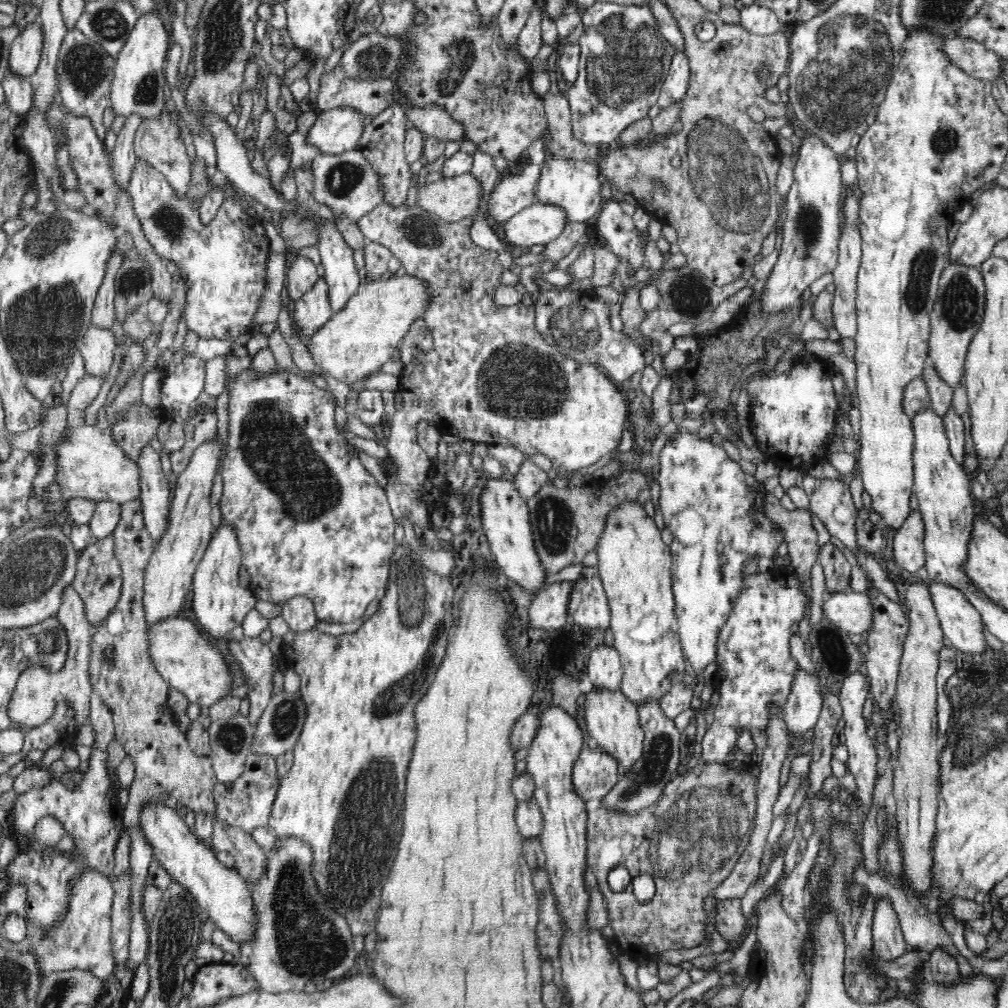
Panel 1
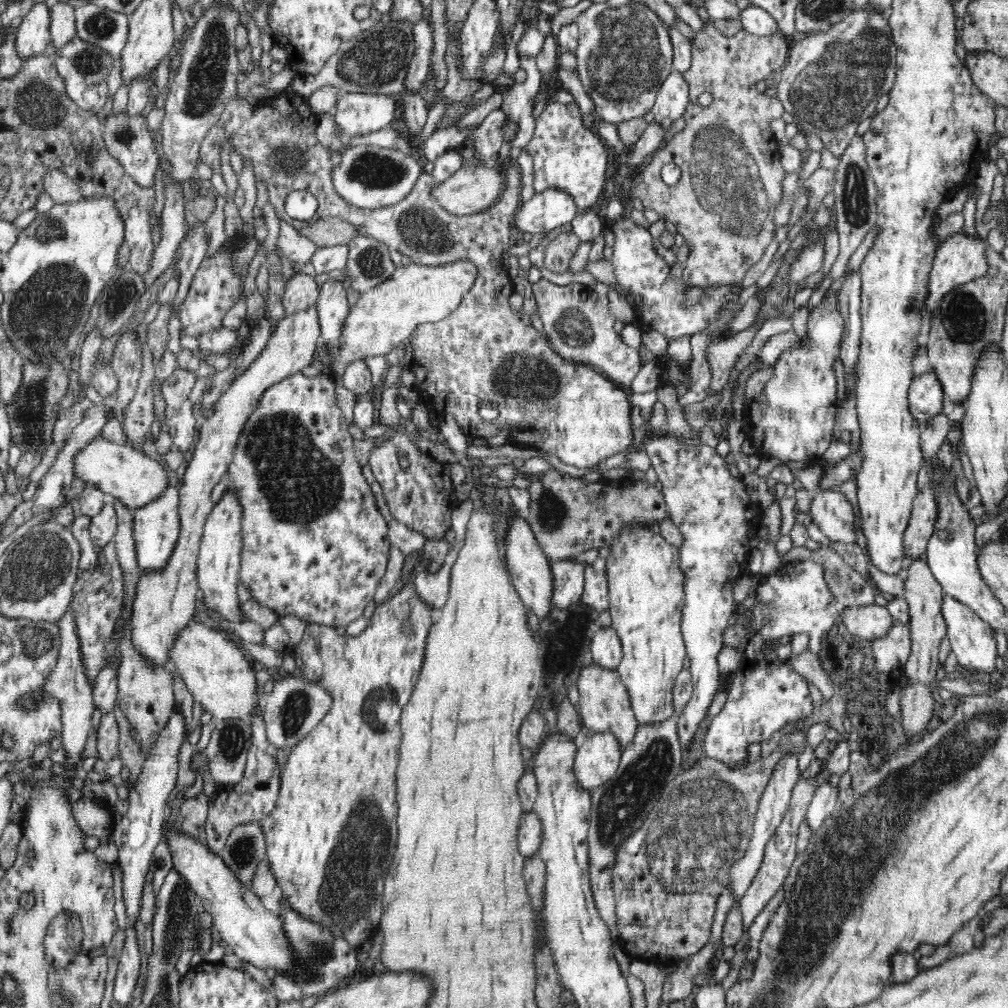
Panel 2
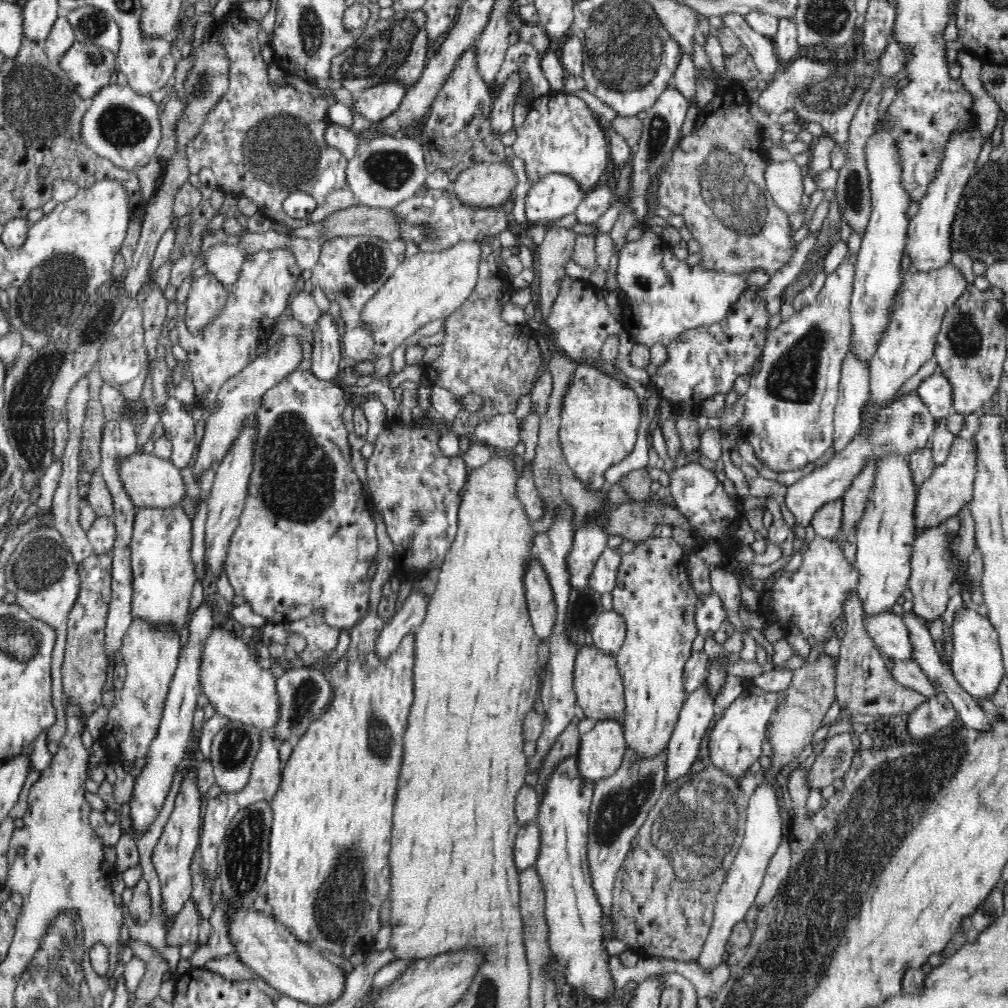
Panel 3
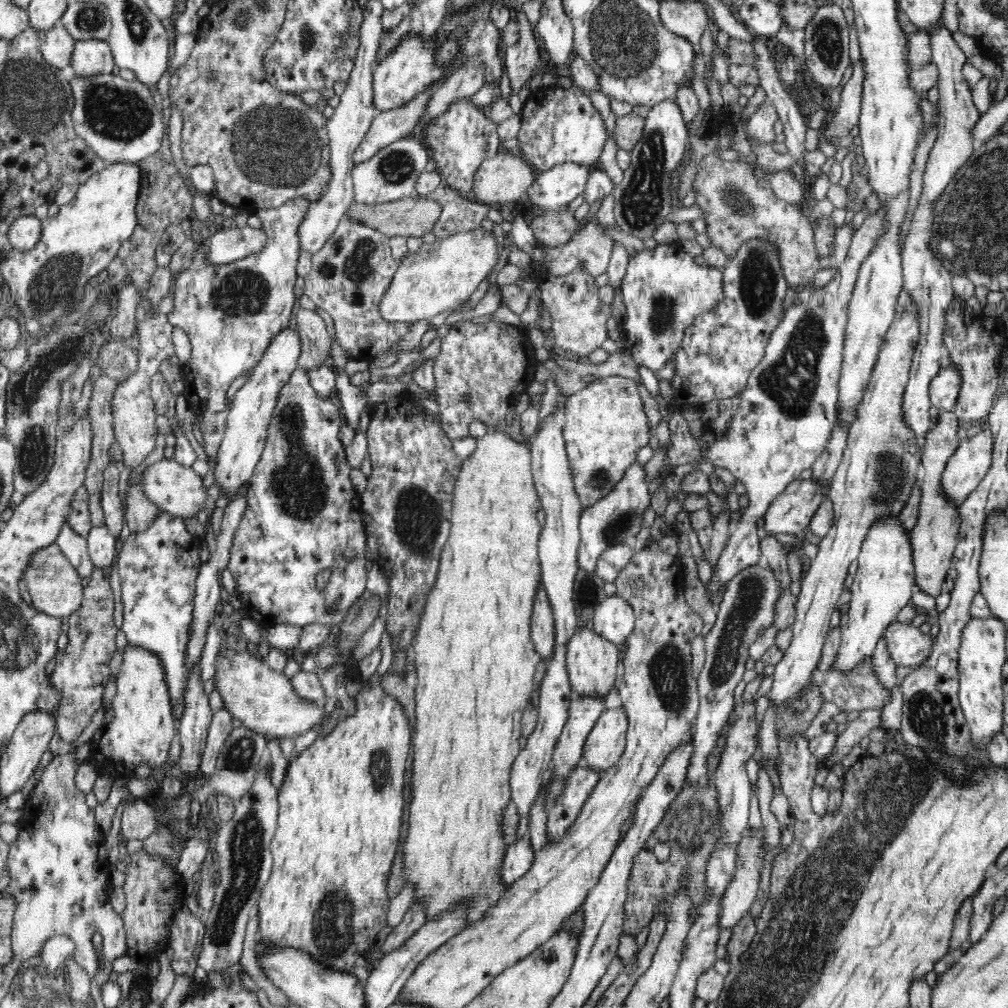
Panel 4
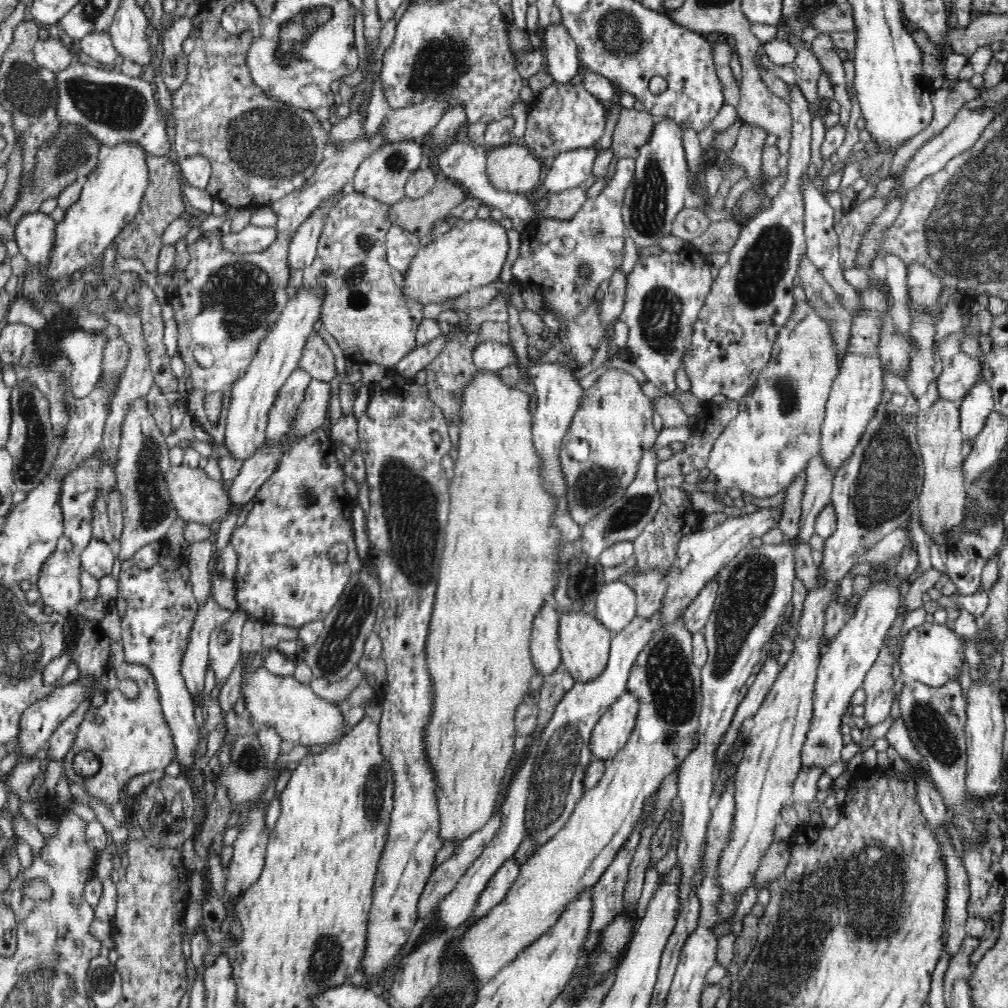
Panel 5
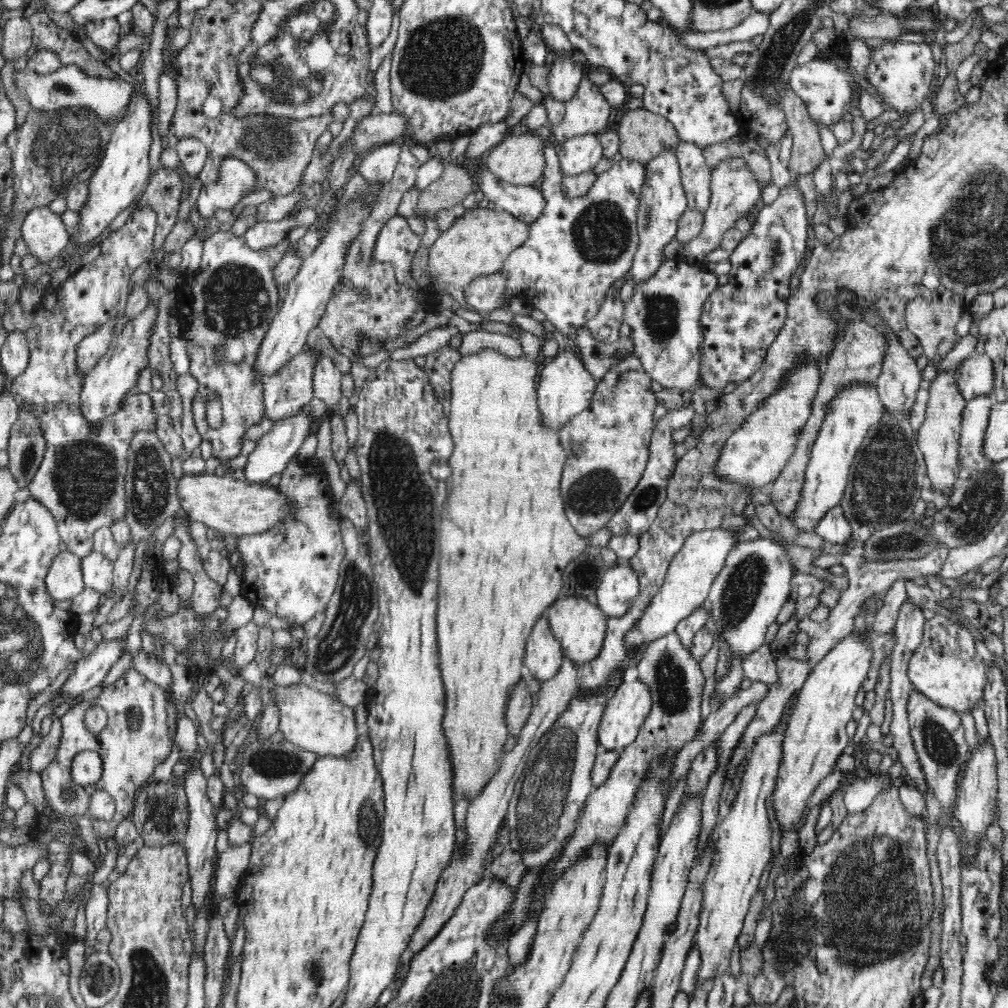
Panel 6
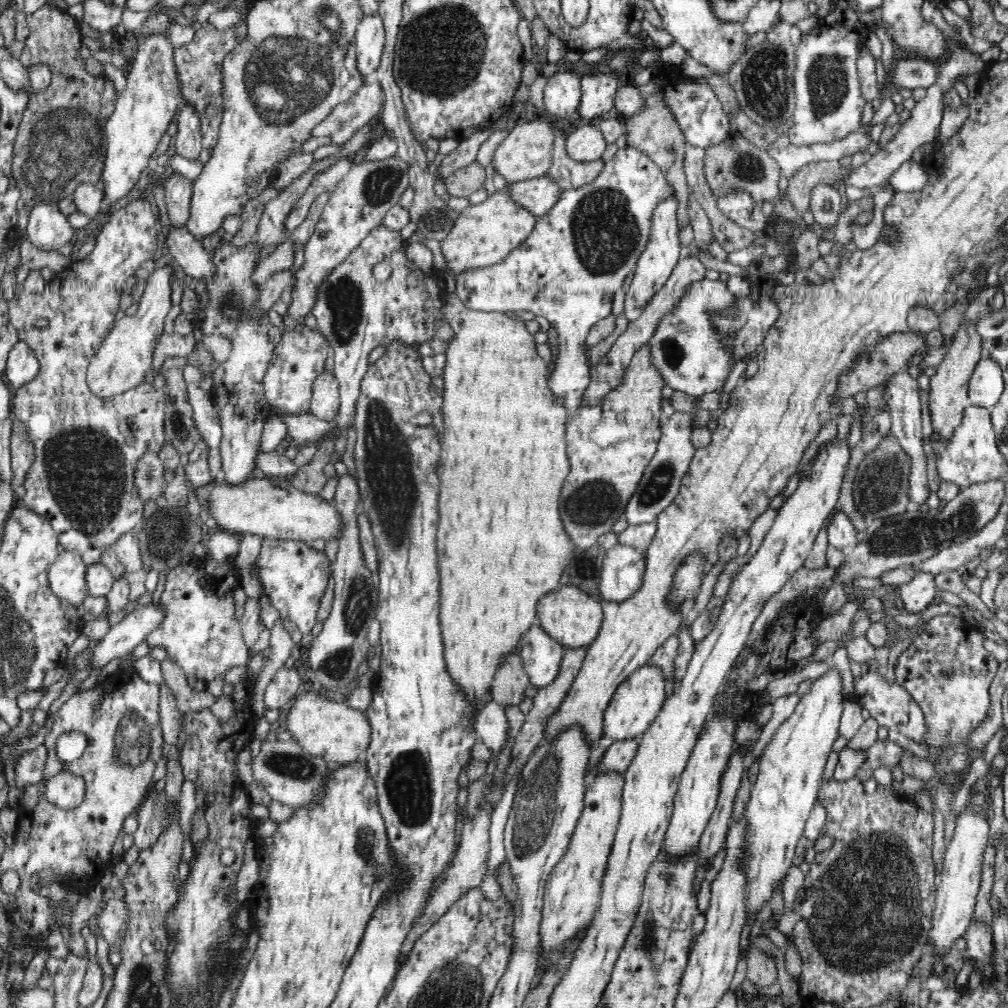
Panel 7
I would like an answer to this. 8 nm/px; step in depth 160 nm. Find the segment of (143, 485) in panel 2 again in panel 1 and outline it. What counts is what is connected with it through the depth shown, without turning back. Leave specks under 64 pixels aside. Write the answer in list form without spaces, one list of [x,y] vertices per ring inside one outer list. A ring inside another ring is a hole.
[[[84,425],[63,432],[64,436],[50,448],[58,463],[55,481],[60,483],[62,501],[82,497],[97,502],[110,500],[121,505],[140,499],[140,467],[118,447],[110,429]]]

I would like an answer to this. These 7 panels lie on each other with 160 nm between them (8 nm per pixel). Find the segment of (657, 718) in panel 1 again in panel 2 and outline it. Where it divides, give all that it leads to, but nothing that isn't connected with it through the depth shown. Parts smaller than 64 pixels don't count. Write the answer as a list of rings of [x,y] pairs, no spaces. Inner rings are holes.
[[[674,719],[656,725],[639,727],[632,742],[622,751],[621,761],[613,778],[590,790],[591,815],[589,816],[587,843],[589,846],[591,889],[596,908],[608,925],[611,936],[614,939],[619,936],[615,911],[615,894],[612,890],[612,873],[616,865],[616,848],[622,844],[622,840],[626,840],[630,834],[634,834],[643,825],[648,812],[661,797],[665,786],[677,777],[678,769],[681,767],[682,753],[683,748],[678,737],[678,724],[676,724]]]

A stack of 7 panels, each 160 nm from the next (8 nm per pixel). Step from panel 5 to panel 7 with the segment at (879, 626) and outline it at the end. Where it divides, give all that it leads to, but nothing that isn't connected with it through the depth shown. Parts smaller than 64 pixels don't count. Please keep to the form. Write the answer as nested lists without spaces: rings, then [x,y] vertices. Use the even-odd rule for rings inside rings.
[[[835,666],[822,674],[820,678],[812,681],[810,691],[801,697],[796,705],[796,710],[791,716],[780,724],[772,740],[766,745],[761,754],[759,772],[751,788],[750,798],[745,808],[747,820],[747,847],[745,848],[744,873],[746,883],[745,914],[756,914],[768,904],[774,894],[778,882],[782,883],[789,868],[795,864],[796,846],[804,834],[806,820],[816,804],[822,772],[832,751],[834,741],[840,736],[840,720],[842,718],[843,704],[849,698],[842,692],[842,677]]]

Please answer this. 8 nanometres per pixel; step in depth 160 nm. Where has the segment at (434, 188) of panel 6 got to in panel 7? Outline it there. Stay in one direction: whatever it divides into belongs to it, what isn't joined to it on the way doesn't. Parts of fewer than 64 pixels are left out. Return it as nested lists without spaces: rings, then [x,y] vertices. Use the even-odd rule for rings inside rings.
[[[477,161],[460,168],[444,179],[450,197],[468,198],[470,194],[484,187],[486,170]]]

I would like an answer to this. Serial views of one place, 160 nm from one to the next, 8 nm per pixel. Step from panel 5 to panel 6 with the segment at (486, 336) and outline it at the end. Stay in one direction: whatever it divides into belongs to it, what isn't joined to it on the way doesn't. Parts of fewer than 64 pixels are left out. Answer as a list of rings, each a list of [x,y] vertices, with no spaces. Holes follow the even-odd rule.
[[[449,345],[426,355],[423,369],[429,376],[429,384],[434,388],[436,399],[451,397],[451,372],[461,356],[459,349],[452,349]]]

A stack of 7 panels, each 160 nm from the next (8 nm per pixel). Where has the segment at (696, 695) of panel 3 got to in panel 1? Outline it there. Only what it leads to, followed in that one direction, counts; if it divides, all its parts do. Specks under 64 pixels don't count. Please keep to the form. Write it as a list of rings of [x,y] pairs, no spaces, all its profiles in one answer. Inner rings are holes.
[[[674,438],[672,445],[662,448],[658,460],[658,506],[663,514],[665,528],[670,530],[674,538],[669,547],[672,553],[671,573],[679,642],[692,670],[701,679],[702,670],[712,663],[716,664],[718,634],[730,617],[734,600],[744,588],[742,563],[749,556],[773,558],[785,534],[764,513],[766,492],[763,485],[756,477],[744,474],[740,465],[728,457],[723,447],[690,438]]]

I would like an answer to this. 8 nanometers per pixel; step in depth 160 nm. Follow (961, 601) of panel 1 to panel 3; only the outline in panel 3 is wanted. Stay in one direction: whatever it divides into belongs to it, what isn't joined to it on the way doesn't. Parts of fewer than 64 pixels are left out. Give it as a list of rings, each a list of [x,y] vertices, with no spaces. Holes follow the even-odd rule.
[[[974,610],[957,611],[952,624],[953,654],[950,668],[958,684],[976,701],[988,700],[1005,677],[999,636],[989,620]]]

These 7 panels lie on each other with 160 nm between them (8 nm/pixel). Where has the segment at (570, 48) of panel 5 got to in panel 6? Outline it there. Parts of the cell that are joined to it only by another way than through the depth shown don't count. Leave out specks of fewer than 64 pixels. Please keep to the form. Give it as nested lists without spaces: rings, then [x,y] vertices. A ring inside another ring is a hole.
[[[572,53],[559,54],[549,67],[547,74],[549,96],[558,102],[568,102],[574,99],[576,90],[584,76],[582,65],[571,59]]]

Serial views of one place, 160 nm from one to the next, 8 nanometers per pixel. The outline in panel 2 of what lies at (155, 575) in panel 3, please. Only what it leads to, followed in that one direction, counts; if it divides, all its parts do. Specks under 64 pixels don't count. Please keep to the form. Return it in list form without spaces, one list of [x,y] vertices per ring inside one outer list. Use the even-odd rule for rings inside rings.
[[[169,487],[146,506],[137,508],[133,513],[133,537],[135,538],[135,551],[139,569],[143,572],[160,570],[166,566],[166,562],[172,556],[172,550],[176,546],[178,534],[180,534],[180,517],[178,514],[179,491]]]

